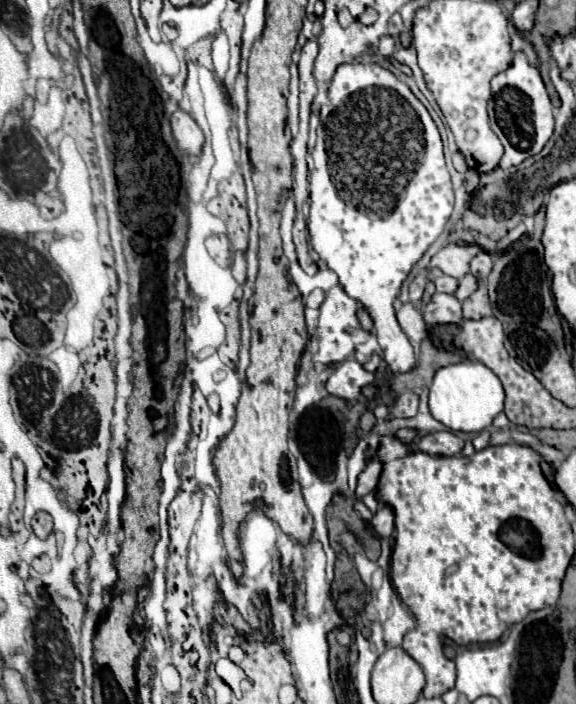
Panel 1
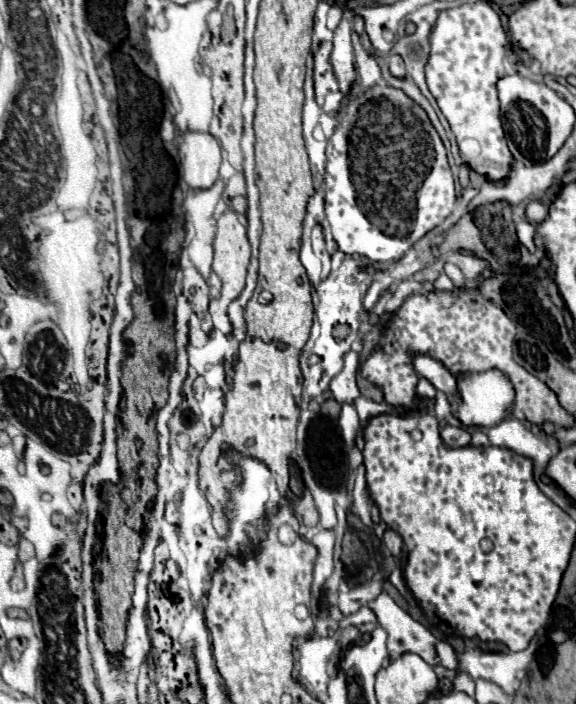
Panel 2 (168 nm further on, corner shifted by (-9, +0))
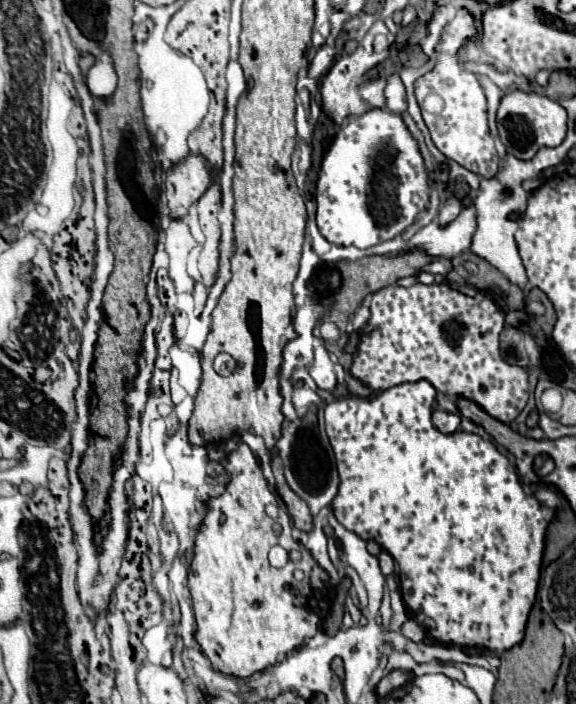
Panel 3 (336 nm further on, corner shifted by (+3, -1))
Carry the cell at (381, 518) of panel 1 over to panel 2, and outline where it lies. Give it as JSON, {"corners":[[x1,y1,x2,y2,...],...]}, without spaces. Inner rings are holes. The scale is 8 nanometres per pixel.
{"corners":[[388,528,388,530,384,532,382,540,384,540,386,548,388,548,394,556,398,556,398,554,400,554,400,550,402,550,402,538,400,538,394,530,390,530,390,528]]}

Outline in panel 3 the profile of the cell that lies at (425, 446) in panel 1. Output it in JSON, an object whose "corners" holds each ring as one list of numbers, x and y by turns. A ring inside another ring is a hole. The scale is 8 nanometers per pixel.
{"corners":[[434,409,432,411,432,423,436,425,436,429,440,429,442,433,454,433,460,427,460,417,442,409]]}

